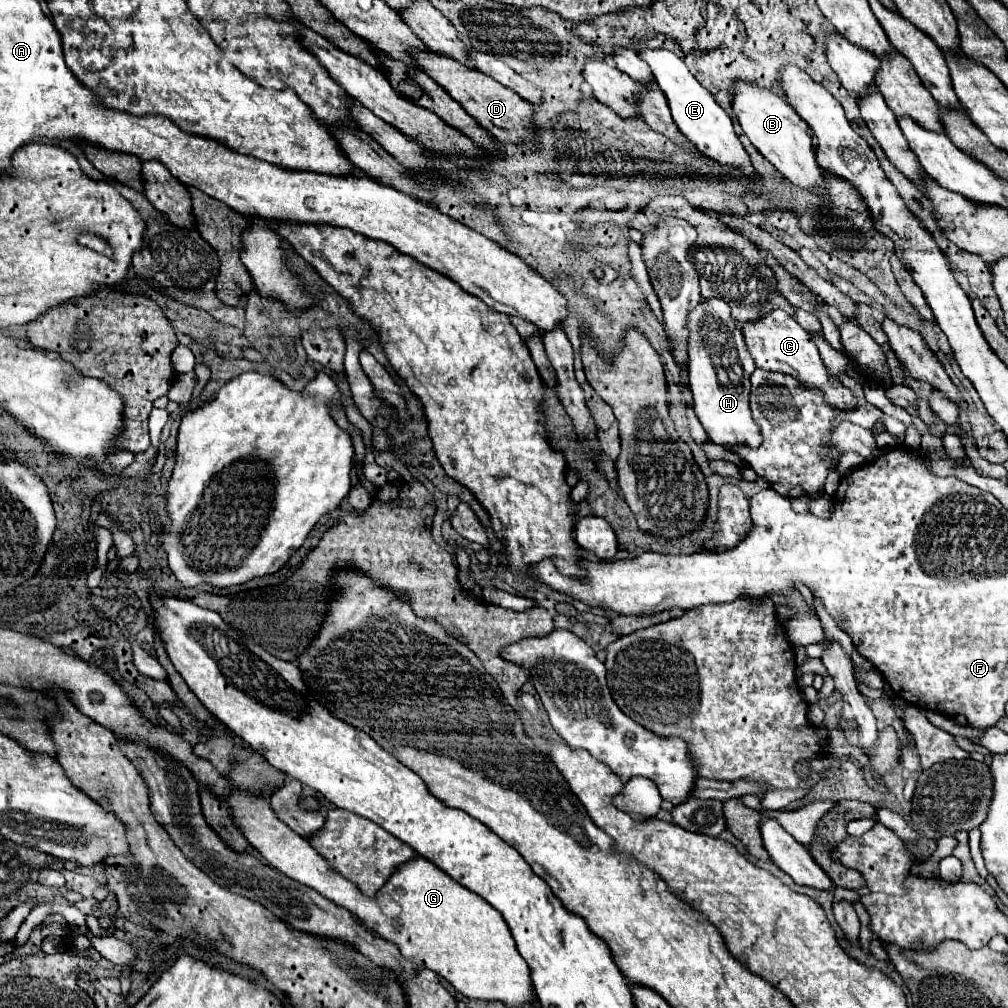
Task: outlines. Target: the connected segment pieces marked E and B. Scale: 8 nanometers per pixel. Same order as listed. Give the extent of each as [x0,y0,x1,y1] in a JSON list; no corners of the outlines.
[[639,49,753,175],[731,79,823,189]]

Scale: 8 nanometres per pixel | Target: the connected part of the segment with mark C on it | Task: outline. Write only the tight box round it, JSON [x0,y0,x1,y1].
[743,309,857,409]

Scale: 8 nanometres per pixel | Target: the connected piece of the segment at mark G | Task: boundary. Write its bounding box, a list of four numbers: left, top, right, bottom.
[231,793,535,1007]

